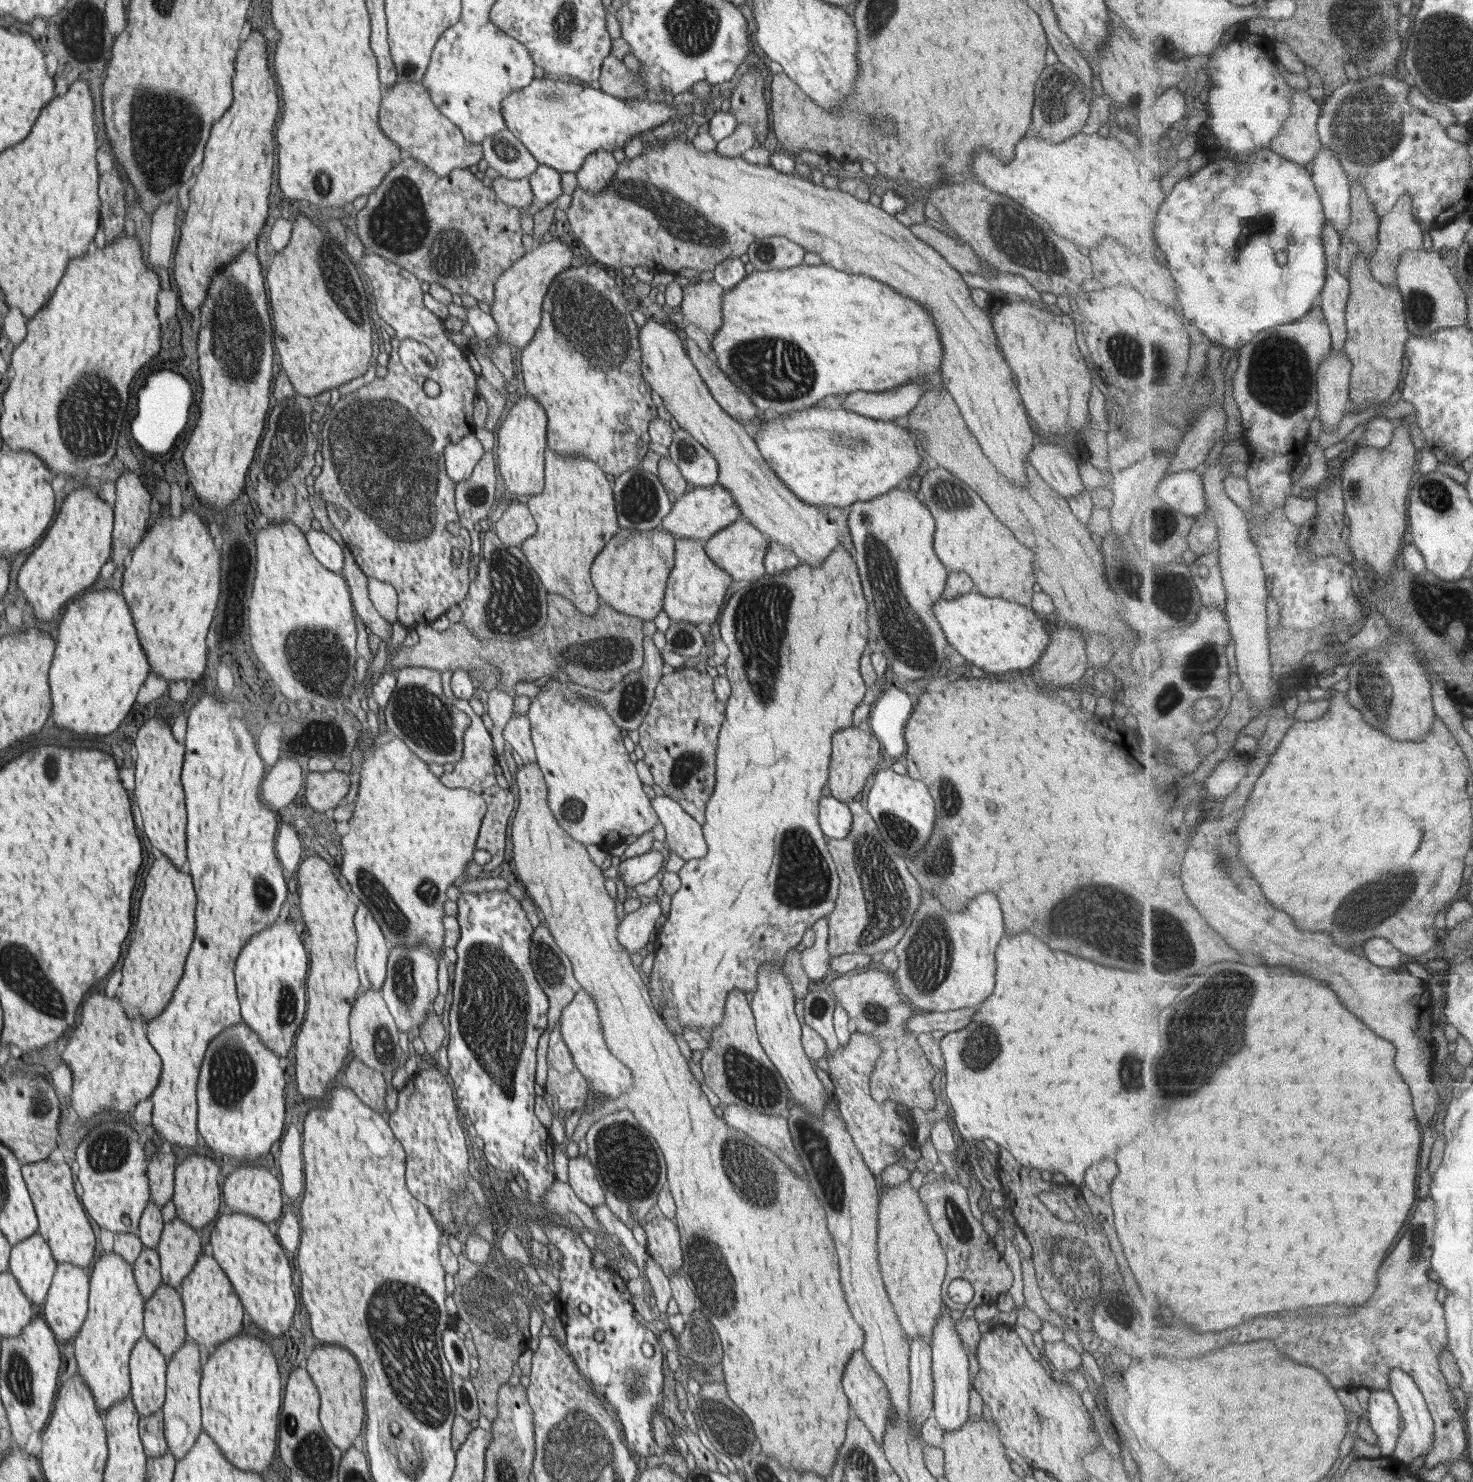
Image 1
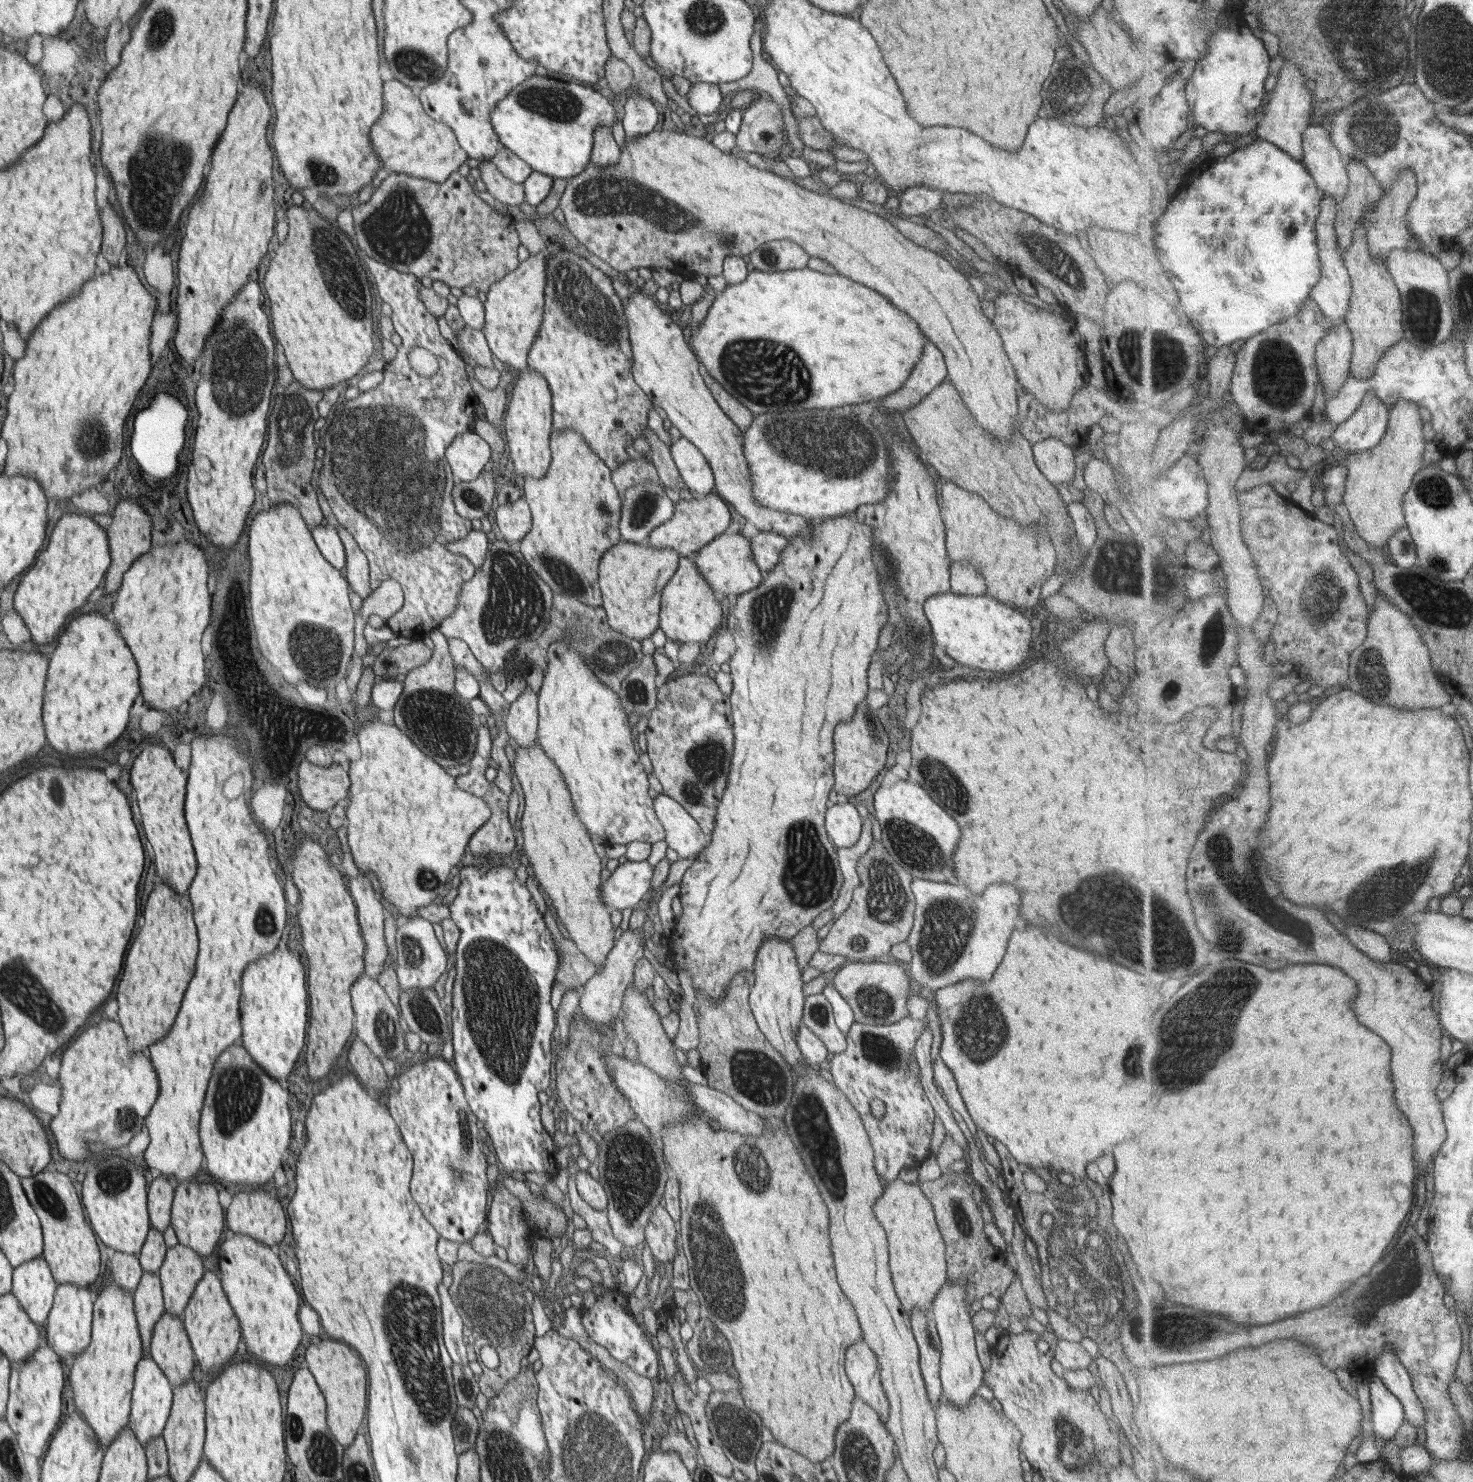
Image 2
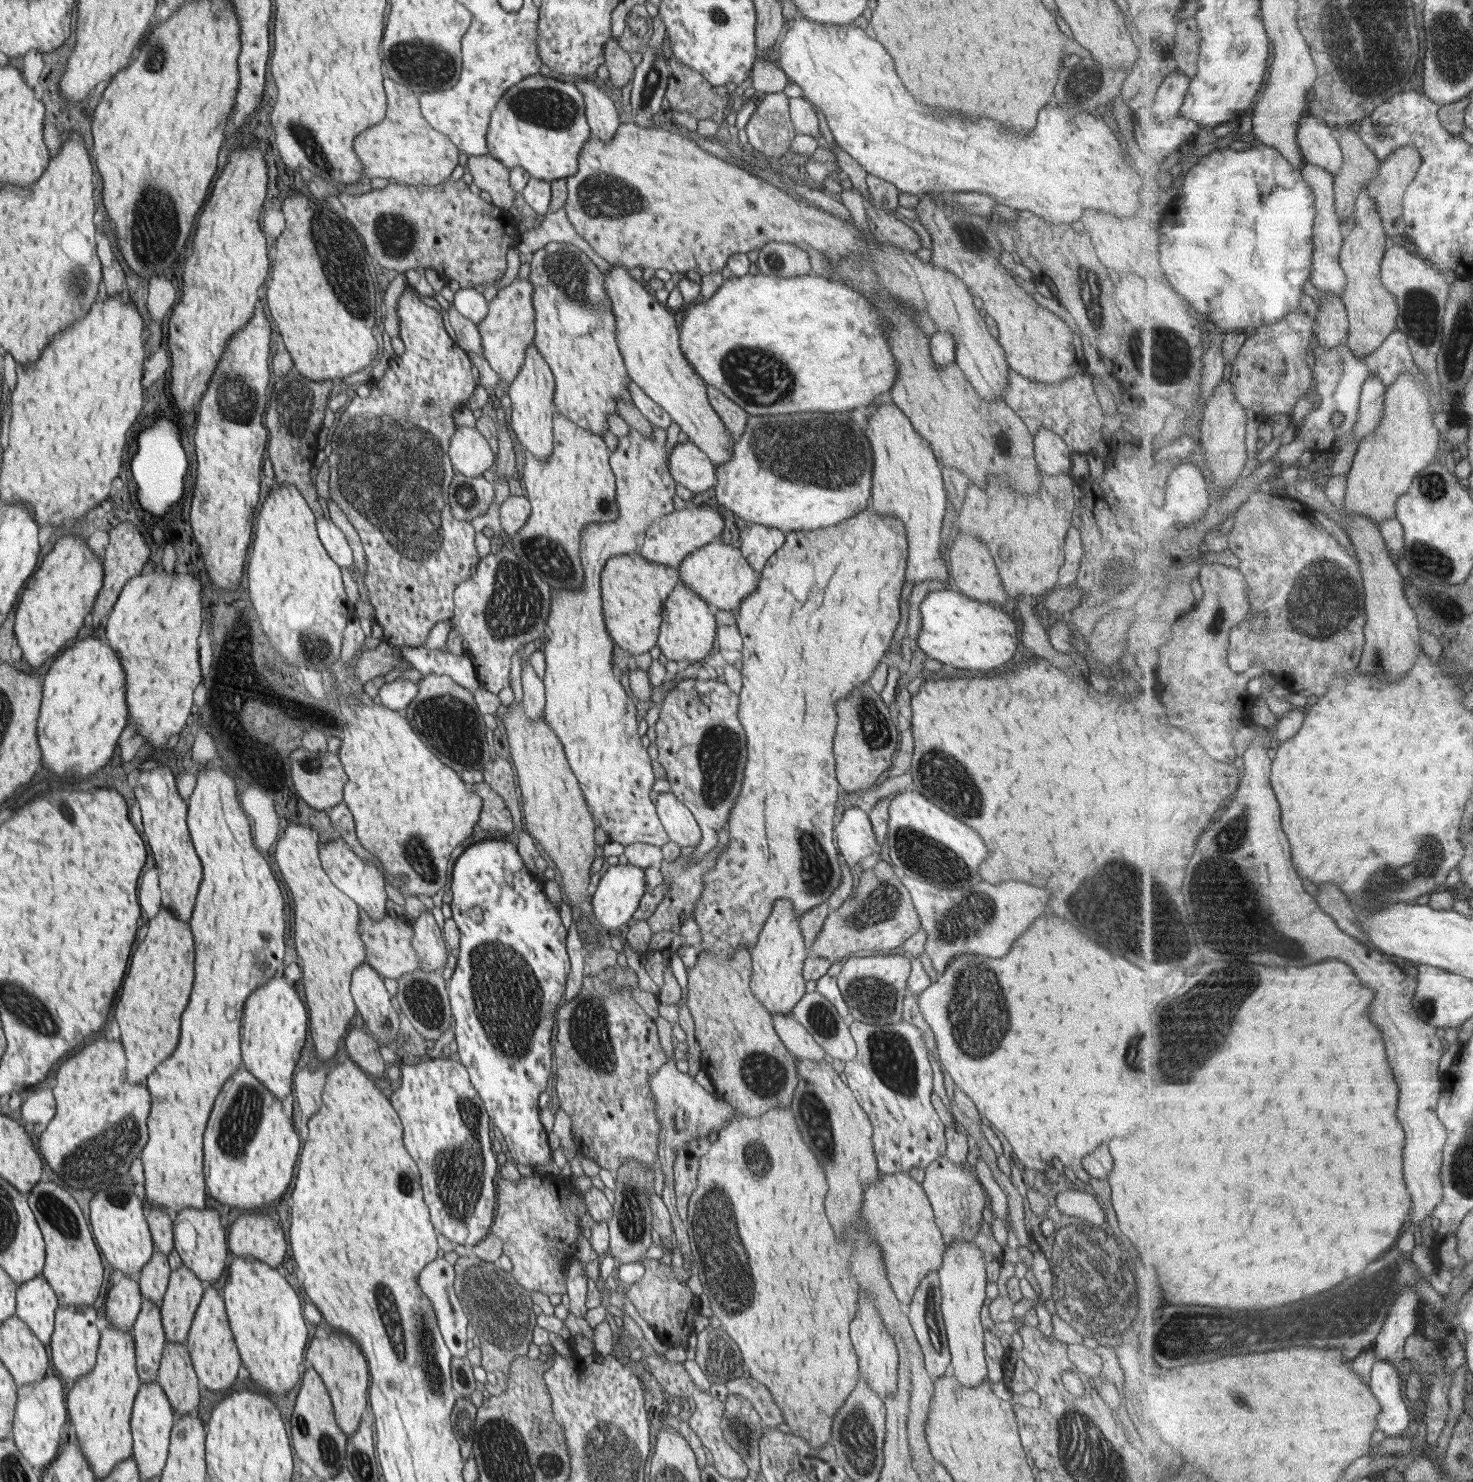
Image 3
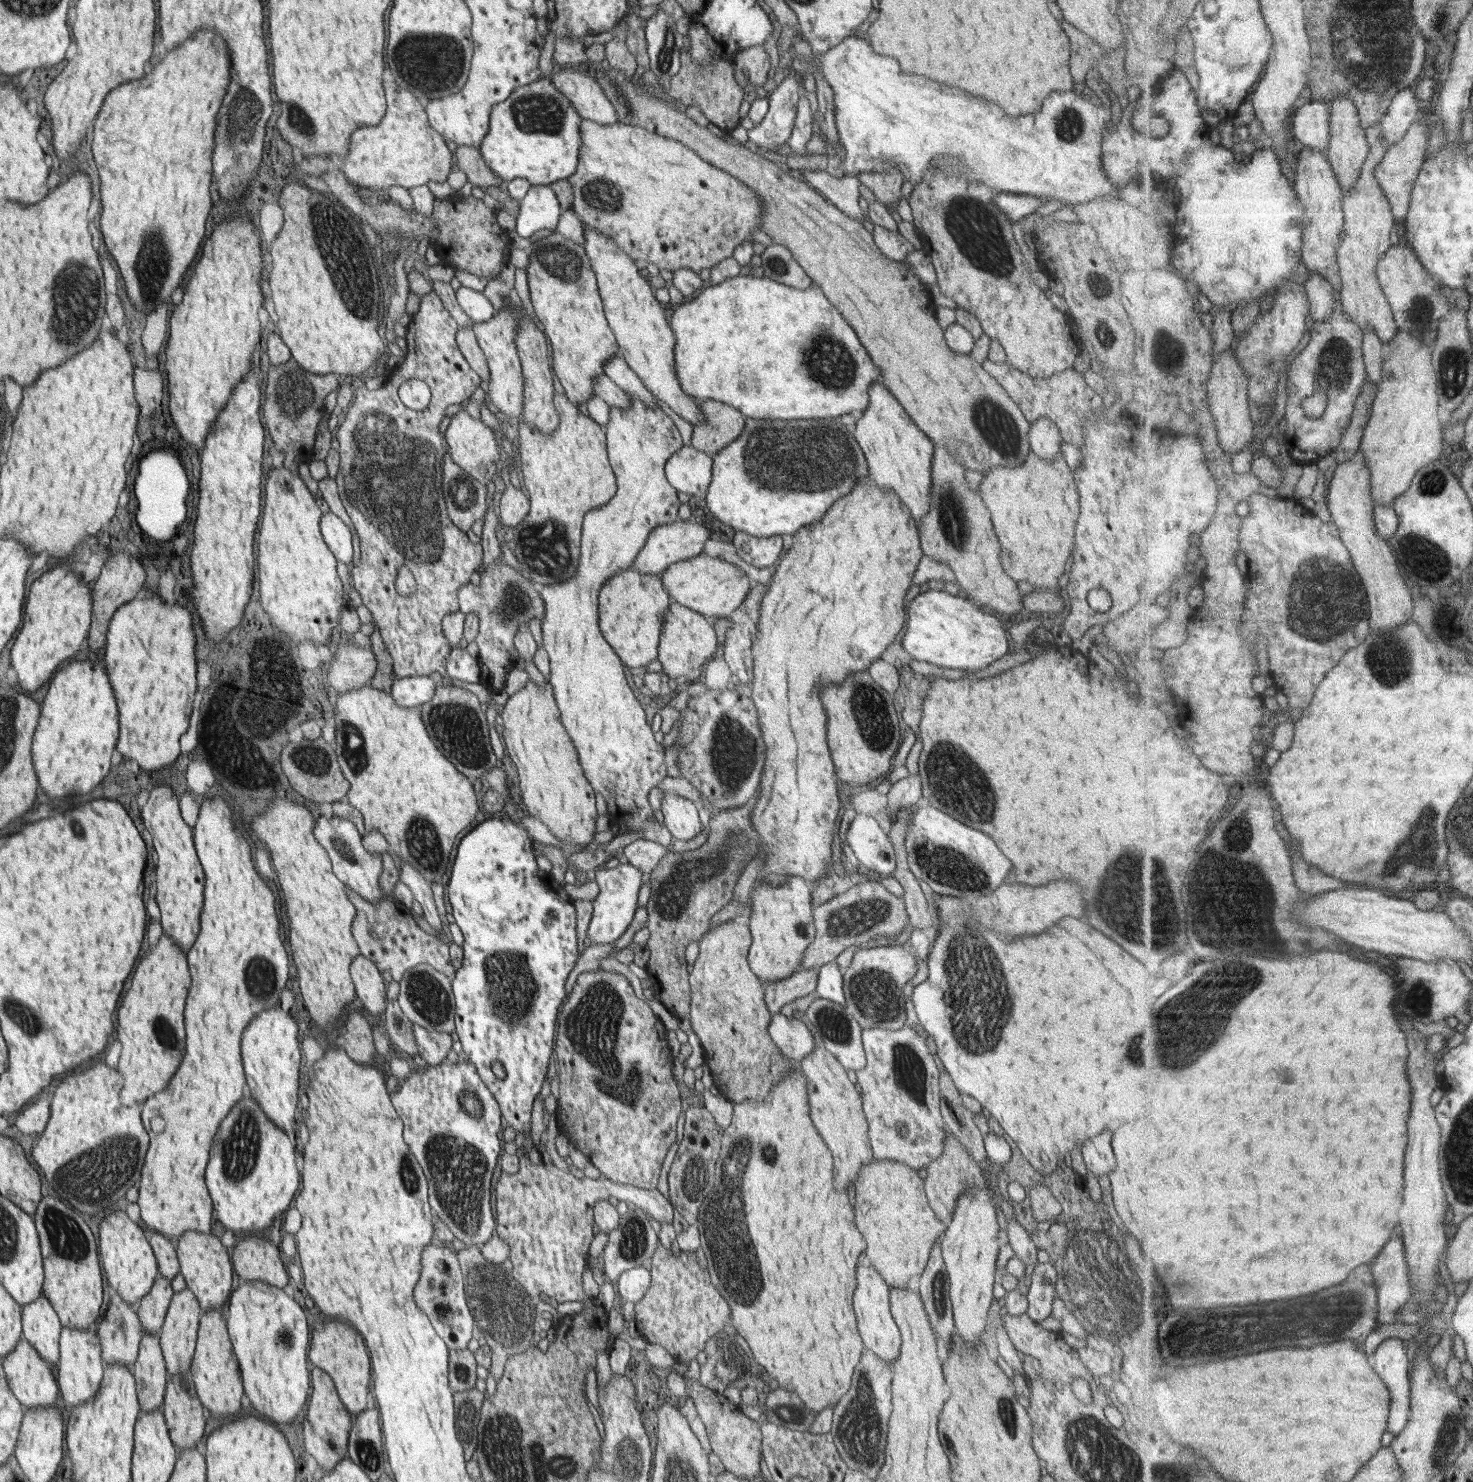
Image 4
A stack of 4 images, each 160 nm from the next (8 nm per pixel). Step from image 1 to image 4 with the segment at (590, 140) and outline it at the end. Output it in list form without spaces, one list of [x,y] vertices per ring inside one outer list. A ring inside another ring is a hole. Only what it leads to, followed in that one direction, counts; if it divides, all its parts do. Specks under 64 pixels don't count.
[[[549,75],[516,88],[491,111],[489,130],[479,152],[488,168],[502,180],[526,178],[532,185],[551,185],[576,172],[581,146],[582,118],[572,103],[554,87]]]

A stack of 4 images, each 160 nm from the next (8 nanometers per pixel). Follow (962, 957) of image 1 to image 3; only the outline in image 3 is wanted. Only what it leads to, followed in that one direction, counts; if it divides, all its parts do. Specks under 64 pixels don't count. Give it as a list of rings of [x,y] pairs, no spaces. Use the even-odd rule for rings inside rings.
[[[900,875],[900,881],[909,890],[921,926],[927,934],[924,952],[932,959],[937,976],[944,972],[955,956],[963,955],[962,952],[990,958],[1006,956],[1012,942],[1020,938],[1040,914],[1044,914],[1044,908],[1050,902],[1048,890],[1028,886],[1024,882],[1004,882],[998,886],[984,884],[972,886],[972,890],[942,890],[942,886],[936,888],[938,885],[906,875]]]

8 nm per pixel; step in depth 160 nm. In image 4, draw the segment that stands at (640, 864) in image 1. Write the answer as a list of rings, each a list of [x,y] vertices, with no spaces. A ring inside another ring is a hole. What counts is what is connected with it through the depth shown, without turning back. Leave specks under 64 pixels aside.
[[[630,863],[619,864],[614,868],[600,868],[592,876],[599,886],[599,894],[593,901],[593,915],[587,930],[587,936],[596,944],[613,944],[626,930],[638,908],[638,890],[646,875]]]

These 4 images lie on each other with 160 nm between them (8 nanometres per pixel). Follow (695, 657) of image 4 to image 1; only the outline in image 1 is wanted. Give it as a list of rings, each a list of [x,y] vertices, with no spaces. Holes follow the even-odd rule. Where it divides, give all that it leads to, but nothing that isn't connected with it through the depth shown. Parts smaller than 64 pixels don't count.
[[[680,538],[676,541],[675,566],[669,575],[663,599],[663,610],[671,620],[682,620],[696,626],[702,623],[711,625],[720,614],[728,587],[734,582],[728,573],[708,558],[704,544],[698,538]]]

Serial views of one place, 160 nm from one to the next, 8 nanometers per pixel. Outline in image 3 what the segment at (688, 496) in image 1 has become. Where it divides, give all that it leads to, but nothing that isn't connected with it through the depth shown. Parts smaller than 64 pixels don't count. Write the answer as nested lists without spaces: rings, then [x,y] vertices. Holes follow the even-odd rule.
[[[689,505],[685,509],[675,510],[669,515],[660,517],[654,524],[650,525],[641,538],[638,553],[650,563],[679,567],[689,554],[720,538],[723,528],[724,519],[718,511],[709,506]]]

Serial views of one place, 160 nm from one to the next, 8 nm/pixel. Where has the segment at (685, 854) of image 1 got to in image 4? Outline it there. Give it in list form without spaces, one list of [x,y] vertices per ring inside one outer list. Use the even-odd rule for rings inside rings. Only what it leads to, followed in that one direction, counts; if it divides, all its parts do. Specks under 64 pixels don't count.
[[[674,790],[663,794],[661,811],[665,827],[669,829],[674,840],[688,840],[698,836],[702,829],[698,817],[698,804],[681,796]]]

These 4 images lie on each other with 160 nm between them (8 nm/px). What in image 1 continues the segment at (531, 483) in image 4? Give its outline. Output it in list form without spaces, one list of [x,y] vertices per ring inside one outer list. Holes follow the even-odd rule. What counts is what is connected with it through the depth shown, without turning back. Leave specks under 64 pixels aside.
[[[552,449],[545,452],[545,485],[540,494],[530,495],[527,507],[537,524],[537,531],[521,544],[521,551],[537,573],[537,579],[548,593],[567,598],[576,610],[588,616],[601,605],[598,591],[591,580],[591,565],[604,545],[621,530],[618,524],[612,484],[606,473],[593,460],[583,457],[562,457]]]

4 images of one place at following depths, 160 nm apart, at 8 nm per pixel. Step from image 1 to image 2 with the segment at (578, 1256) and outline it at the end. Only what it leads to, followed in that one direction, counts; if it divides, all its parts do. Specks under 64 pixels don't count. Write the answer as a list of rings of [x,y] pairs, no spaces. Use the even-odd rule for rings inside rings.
[[[620,1289],[605,1290],[601,1296],[596,1298],[592,1309],[582,1310],[584,1316],[581,1323],[588,1332],[589,1338],[600,1346],[604,1346],[610,1356],[613,1356],[618,1362],[623,1362],[638,1374],[642,1374],[656,1383],[658,1370],[660,1370],[657,1347],[640,1320],[631,1317],[630,1311],[634,1308],[634,1304],[628,1300],[628,1295],[620,1292]]]

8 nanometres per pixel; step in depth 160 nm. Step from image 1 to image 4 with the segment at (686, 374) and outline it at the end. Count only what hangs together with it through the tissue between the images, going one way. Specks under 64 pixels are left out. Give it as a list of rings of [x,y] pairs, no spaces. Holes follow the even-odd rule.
[[[584,230],[584,250],[591,262],[592,270],[597,278],[599,293],[603,302],[603,309],[607,323],[615,334],[617,345],[619,346],[620,354],[625,359],[625,362],[636,372],[637,377],[643,382],[643,385],[662,402],[666,402],[678,416],[684,418],[693,424],[699,425],[703,423],[703,412],[699,409],[698,401],[686,394],[680,386],[676,374],[676,363],[674,363],[674,345],[676,342],[675,334],[671,326],[666,321],[664,315],[665,306],[658,302],[655,297],[655,286],[652,286],[646,278],[644,278],[632,257],[629,257],[616,241],[609,239],[604,234],[598,234],[594,230]]]

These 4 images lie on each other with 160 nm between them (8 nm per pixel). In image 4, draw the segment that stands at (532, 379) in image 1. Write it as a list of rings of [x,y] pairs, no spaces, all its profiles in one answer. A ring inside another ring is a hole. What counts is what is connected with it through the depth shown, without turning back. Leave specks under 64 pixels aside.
[[[551,234],[541,238],[534,242],[529,251],[529,265],[527,266],[527,276],[528,276],[528,284],[529,284],[529,294],[531,298],[531,302],[533,304],[536,316],[538,316],[538,320],[540,320],[545,335],[547,336],[548,342],[550,342],[550,346],[552,346],[552,365],[555,370],[556,375],[560,380],[560,384],[564,387],[564,394],[569,398],[569,401],[572,404],[578,406],[580,402],[587,402],[590,397],[593,397],[593,382],[596,377],[599,377],[603,372],[604,364],[610,360],[610,358],[614,358],[613,356],[619,354],[619,346],[617,345],[617,340],[615,339],[615,334],[612,332],[612,329],[609,327],[607,323],[607,318],[604,314],[603,302],[599,293],[599,288],[597,285],[597,278],[595,277],[595,272],[592,270],[590,259],[588,255],[585,253],[584,247],[565,236],[560,234]]]

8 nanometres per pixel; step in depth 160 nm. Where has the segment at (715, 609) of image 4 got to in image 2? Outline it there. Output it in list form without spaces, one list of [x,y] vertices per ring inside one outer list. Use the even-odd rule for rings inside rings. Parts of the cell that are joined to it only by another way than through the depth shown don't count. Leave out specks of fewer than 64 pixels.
[[[737,531],[719,534],[712,542],[695,553],[693,560],[702,577],[706,579],[706,583],[712,587],[712,591],[722,598],[729,594],[740,596],[743,593],[754,591],[764,578],[760,568],[756,565],[748,536],[740,535]]]

